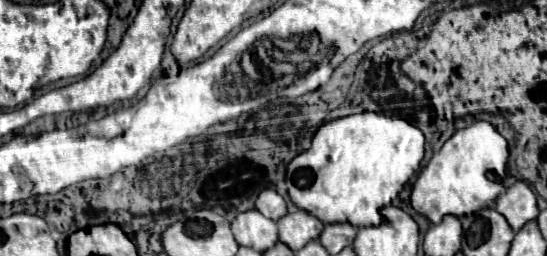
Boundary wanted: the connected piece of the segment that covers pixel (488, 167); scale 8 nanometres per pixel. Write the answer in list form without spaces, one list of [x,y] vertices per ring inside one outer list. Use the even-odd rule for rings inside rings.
[[[476,121],[464,129],[458,129],[442,145],[442,149],[432,155],[412,187],[410,203],[432,223],[440,223],[444,215],[460,217],[492,207],[496,197],[504,191],[502,179],[506,175],[506,161],[506,139],[488,121]]]

